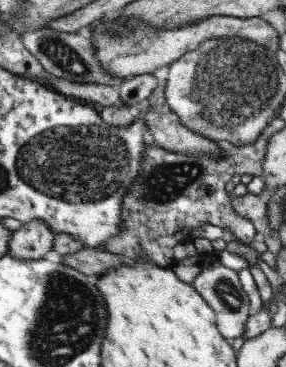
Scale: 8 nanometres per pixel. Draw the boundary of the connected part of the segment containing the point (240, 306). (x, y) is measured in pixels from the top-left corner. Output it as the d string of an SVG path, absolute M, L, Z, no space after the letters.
M214 252L200 256L198 264L200 271L191 281L191 286L214 312L218 332L228 341L242 338L244 321L254 313L254 310L250 309L246 293L242 290L237 277L237 271L226 268L215 257Z

